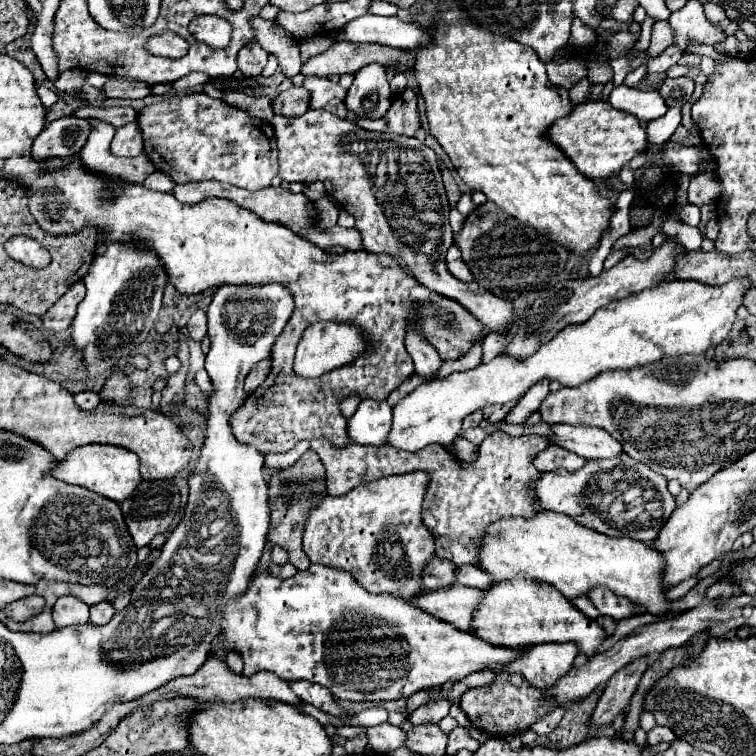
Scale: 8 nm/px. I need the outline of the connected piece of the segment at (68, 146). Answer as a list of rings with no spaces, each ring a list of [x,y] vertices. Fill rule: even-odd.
[[[63,116],[45,126],[45,130],[39,134],[39,140],[35,140],[33,144],[33,152],[35,156],[39,156],[39,160],[77,156],[85,146],[91,130],[91,120]]]

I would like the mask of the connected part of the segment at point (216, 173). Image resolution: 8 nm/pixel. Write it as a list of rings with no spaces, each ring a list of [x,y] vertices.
[[[203,92],[169,96],[161,102],[145,106],[137,116],[137,124],[141,130],[147,158],[175,184],[183,184],[189,180],[219,180],[247,190],[261,190],[271,186],[277,176],[277,144],[267,132],[271,130],[271,124],[261,118],[253,118],[223,100],[213,100]]]

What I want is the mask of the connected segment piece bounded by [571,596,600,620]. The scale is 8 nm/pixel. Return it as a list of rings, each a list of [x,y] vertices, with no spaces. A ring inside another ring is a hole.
[[[581,596],[581,598],[575,598],[575,600],[571,600],[573,604],[575,604],[575,608],[579,608],[585,616],[591,618],[591,620],[596,620],[600,616],[599,610],[591,604],[591,600],[587,598],[587,596]]]

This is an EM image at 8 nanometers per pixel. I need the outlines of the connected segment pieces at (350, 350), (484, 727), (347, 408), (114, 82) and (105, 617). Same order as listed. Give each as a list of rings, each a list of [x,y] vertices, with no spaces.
[[[315,322],[303,332],[303,336],[299,340],[293,368],[303,378],[317,378],[333,368],[349,364],[363,350],[365,350],[365,340],[361,338],[361,334],[355,326],[343,324],[343,322]]]
[[[497,674],[491,686],[467,690],[461,696],[459,706],[467,714],[471,724],[477,730],[485,732],[489,738],[511,740],[513,736],[519,736],[525,730],[529,730],[533,722],[549,714],[557,706],[557,702],[539,692],[537,688],[531,688],[521,674]]]
[[[352,394],[349,398],[345,398],[341,403],[341,412],[346,418],[350,418],[356,411],[360,403],[360,398],[357,394]]]
[[[115,76],[107,78],[103,90],[109,98],[143,98],[143,96],[151,94],[149,84],[127,80],[127,78],[115,78]]]
[[[99,602],[99,604],[93,604],[91,606],[91,622],[101,626],[101,624],[107,624],[115,614],[115,608],[111,602]]]

